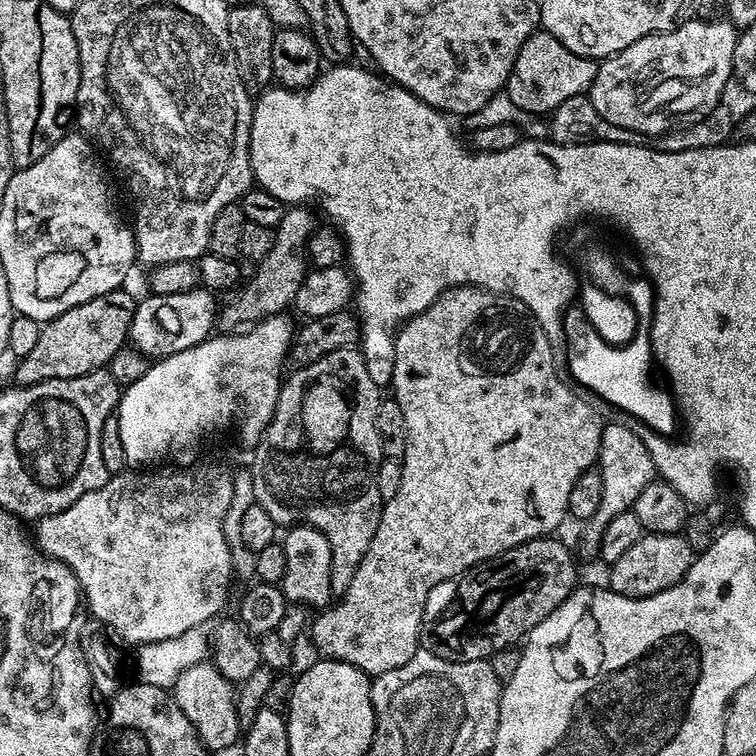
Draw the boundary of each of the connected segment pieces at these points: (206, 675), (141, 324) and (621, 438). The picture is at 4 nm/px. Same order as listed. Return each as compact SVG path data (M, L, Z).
M210 662L190 666L188 670L182 670L177 678L174 685L175 702L200 735L205 749L212 751L213 748L220 752L241 739L240 720L236 717L236 693L232 681L226 679Z
M197 286L188 292L178 294L166 294L165 296L145 295L145 300L141 299L134 310L132 325L128 331L128 340L131 347L141 352L143 356L151 358L153 361L162 360L170 354L178 354L190 346L198 346L203 340L207 340L213 335L218 324L218 304L215 304L213 293Z
M611 422L604 424L604 433L600 436L598 471L602 478L602 502L592 519L583 525L584 548L592 553L599 549L602 530L606 530L610 518L618 518L618 514L629 511L638 494L642 494L642 490L646 490L646 486L657 475L654 462L650 458L650 450L642 446L642 438L638 438L634 430Z

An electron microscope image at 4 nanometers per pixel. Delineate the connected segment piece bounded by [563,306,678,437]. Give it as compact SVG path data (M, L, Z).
M573 306L565 311L563 318L563 333L566 334L567 346L564 355L573 376L584 386L590 388L599 399L607 401L623 412L638 418L648 428L654 430L660 436L671 437L677 424L678 406L672 394L664 389L654 386L650 378L650 366L654 362L654 354L651 350L652 320L644 320L644 324L638 324L635 338L623 347L616 347L602 341L601 335L595 333L594 326L584 316L585 311L578 306Z

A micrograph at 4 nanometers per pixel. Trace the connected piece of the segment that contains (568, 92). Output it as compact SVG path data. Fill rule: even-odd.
M537 30L518 50L512 73L508 75L508 97L526 114L551 114L566 98L583 96L591 89L596 77L597 61L591 56L579 56L570 51L558 38Z

